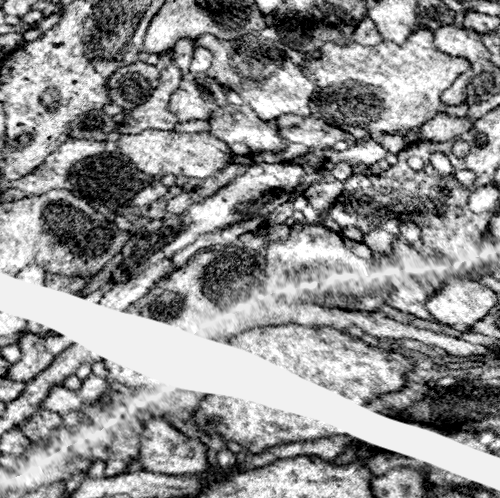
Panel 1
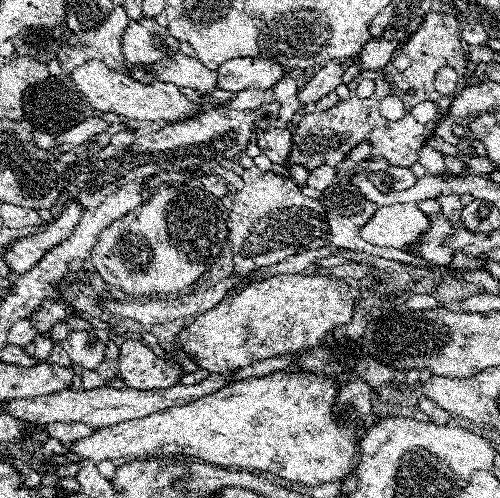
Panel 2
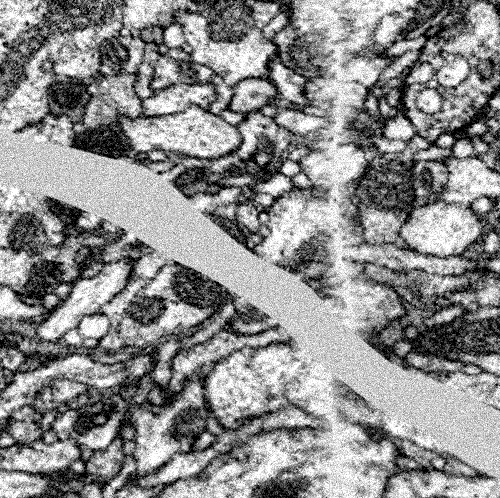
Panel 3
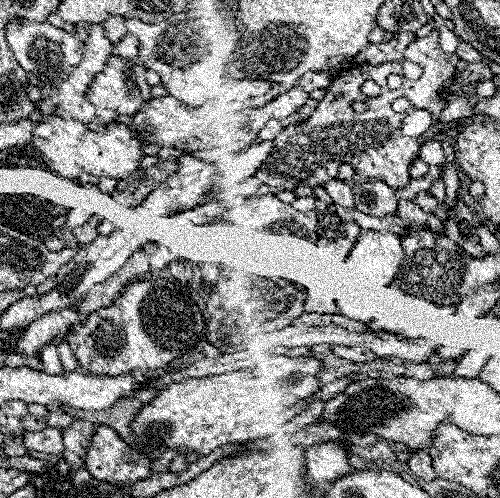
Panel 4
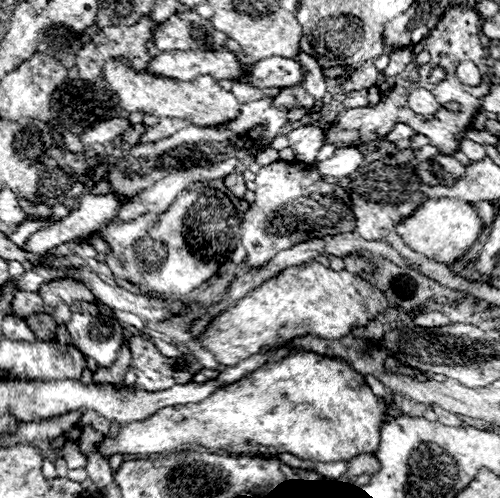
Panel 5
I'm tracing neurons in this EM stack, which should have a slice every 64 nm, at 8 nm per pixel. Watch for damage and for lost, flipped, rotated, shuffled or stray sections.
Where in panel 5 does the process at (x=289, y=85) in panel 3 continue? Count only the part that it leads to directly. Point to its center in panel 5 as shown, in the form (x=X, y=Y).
(x=313, y=80)

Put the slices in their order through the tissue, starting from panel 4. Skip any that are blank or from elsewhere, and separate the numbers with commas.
4, 1, 2, 5, 3

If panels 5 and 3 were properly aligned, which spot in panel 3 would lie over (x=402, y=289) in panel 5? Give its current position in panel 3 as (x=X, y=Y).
(x=411, y=285)

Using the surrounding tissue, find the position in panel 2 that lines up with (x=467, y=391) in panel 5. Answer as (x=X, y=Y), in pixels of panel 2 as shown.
(x=456, y=386)

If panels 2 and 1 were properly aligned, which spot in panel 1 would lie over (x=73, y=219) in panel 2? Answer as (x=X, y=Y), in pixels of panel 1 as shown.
(x=113, y=287)

